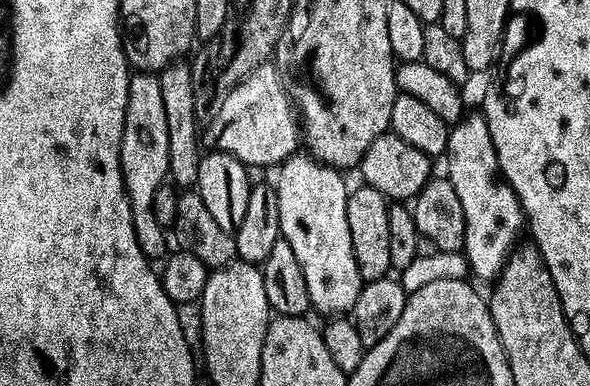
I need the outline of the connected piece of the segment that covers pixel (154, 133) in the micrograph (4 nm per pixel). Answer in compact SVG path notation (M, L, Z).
M152 71L133 72L128 79L128 102L120 144L120 166L124 190L134 219L134 235L138 239L138 247L142 247L145 257L149 259L164 259L170 252L169 234L165 226L160 225L158 219L154 219L152 210L154 191L158 191L158 187L169 180L169 155L170 139L166 135L166 110L162 103L160 78Z

